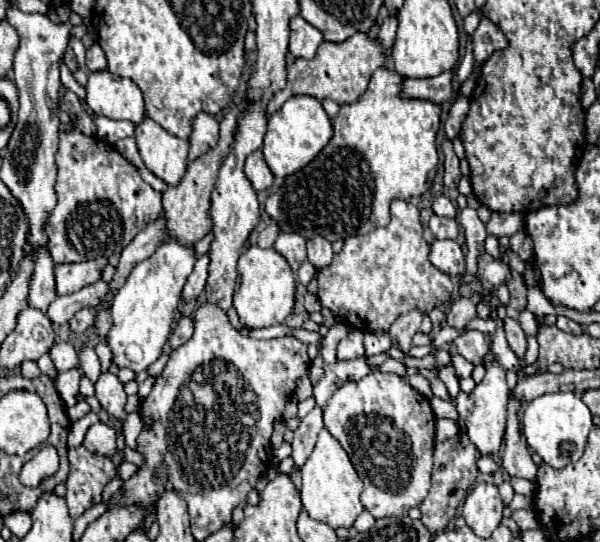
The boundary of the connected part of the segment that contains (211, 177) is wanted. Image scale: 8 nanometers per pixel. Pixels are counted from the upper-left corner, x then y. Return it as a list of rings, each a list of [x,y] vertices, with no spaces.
[[[243,99],[241,103],[233,105],[223,121],[221,121],[221,137],[219,137],[219,143],[215,149],[211,149],[209,153],[205,153],[203,157],[195,159],[193,163],[189,163],[187,167],[187,173],[185,177],[181,179],[181,183],[177,187],[169,187],[165,193],[163,193],[163,215],[167,217],[167,227],[169,227],[169,237],[179,237],[179,241],[191,241],[191,243],[197,243],[203,235],[207,235],[211,231],[211,193],[215,189],[215,181],[217,181],[217,175],[219,175],[219,169],[225,161],[225,157],[229,155],[229,147],[233,145],[235,141],[235,133],[237,133],[237,127],[239,127],[239,121],[241,117],[245,115],[249,107],[249,101]]]

